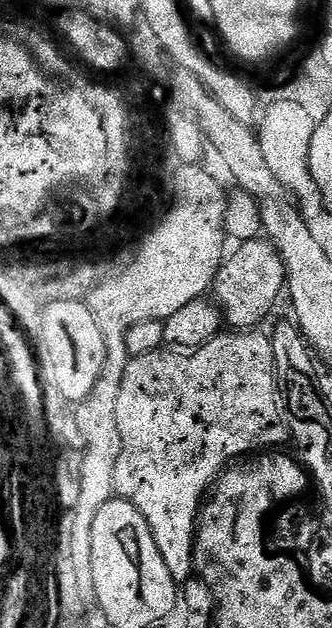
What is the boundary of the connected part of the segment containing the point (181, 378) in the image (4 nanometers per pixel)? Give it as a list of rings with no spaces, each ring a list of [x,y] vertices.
[[[238,329],[230,333],[234,335],[219,333],[189,353],[159,349],[144,357],[131,358],[124,369],[120,397],[116,397],[116,422],[120,428],[122,448],[120,462],[116,464],[114,493],[117,498],[128,500],[142,514],[144,521],[148,521],[156,549],[160,549],[160,557],[164,557],[168,573],[172,573],[174,582],[179,585],[185,584],[195,574],[196,524],[204,496],[212,484],[235,461],[259,449],[273,448],[270,447],[273,443],[287,442],[288,439],[280,406],[271,336],[262,333],[258,329]]]

